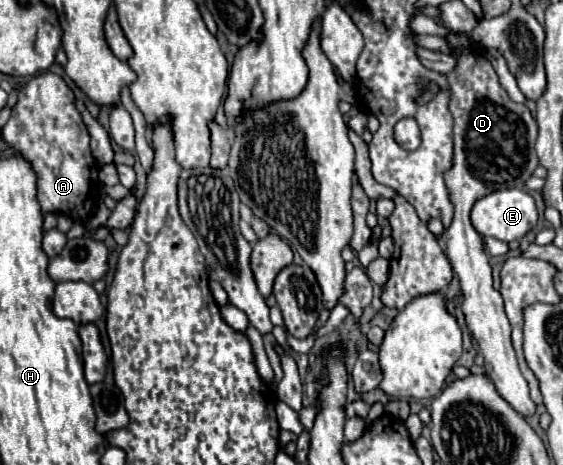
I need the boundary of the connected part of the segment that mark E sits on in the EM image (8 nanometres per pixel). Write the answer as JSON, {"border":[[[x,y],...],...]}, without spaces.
{"border":[[[502,189],[502,191],[494,191],[482,199],[478,199],[472,207],[472,225],[474,229],[482,235],[482,237],[496,237],[500,241],[514,241],[514,239],[522,239],[532,227],[536,227],[538,221],[538,213],[536,213],[536,205],[534,199],[522,191],[522,189]]]}

